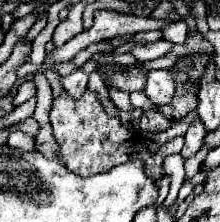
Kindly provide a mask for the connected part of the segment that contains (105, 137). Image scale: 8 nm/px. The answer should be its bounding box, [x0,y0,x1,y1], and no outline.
[50,92,184,180]

